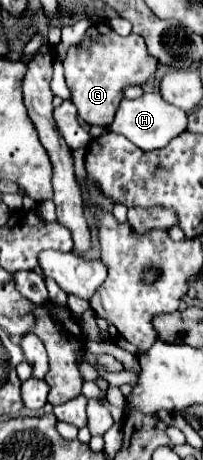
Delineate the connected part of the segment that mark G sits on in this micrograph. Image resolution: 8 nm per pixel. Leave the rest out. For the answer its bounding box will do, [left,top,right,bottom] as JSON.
[63,21,159,127]

